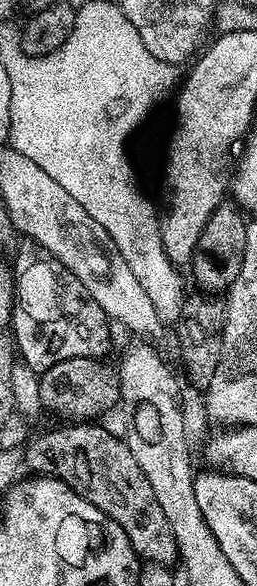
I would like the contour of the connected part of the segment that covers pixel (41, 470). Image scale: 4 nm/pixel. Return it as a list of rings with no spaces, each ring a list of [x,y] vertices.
[[[89,422],[80,423],[77,425],[58,425],[55,431],[46,431],[43,433],[39,439],[31,438],[29,442],[25,444],[24,447],[24,467],[27,472],[33,473],[35,476],[42,477],[53,477],[55,479],[62,480],[63,483],[66,483],[72,490],[74,490],[81,499],[88,501],[92,505],[96,505],[96,509],[102,511],[103,516],[107,520],[110,519],[119,527],[121,534],[127,539],[130,543],[130,548],[134,550],[135,556],[139,560],[145,561],[146,563],[160,563],[163,565],[169,564],[172,559],[172,540],[170,538],[170,530],[168,529],[168,520],[164,518],[164,513],[160,513],[160,505],[156,505],[156,501],[152,497],[152,485],[148,485],[148,477],[144,477],[144,473],[140,471],[140,465],[136,465],[136,457],[132,457],[132,453],[126,447],[125,442],[121,438],[118,439],[114,435],[109,435],[102,427],[94,427],[98,425],[91,425]]]

